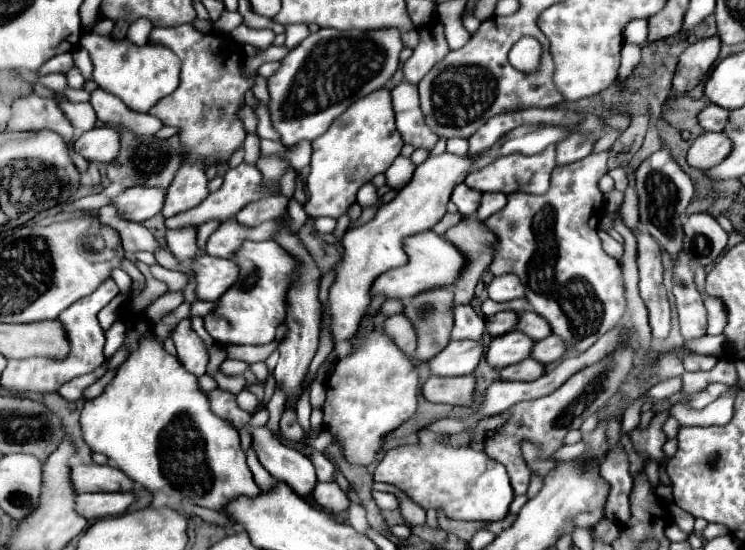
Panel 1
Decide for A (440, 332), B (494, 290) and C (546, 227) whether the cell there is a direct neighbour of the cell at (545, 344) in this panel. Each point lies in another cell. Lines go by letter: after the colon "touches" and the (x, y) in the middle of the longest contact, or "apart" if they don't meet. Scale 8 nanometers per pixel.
A: apart
B: apart
C: touches (562, 340)

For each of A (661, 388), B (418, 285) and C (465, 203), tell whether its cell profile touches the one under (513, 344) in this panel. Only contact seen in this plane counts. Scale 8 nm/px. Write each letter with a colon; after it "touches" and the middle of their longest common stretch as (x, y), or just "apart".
A: apart
B: apart
C: apart

